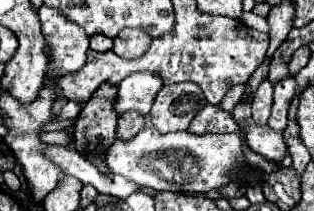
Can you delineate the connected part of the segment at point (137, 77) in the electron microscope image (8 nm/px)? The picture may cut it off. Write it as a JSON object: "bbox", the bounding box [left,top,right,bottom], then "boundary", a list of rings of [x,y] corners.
{"bbox":[114,71,162,117],"boundary":[[[144,71],[144,73],[134,73],[134,75],[126,77],[118,85],[118,95],[114,101],[116,115],[122,117],[130,109],[136,109],[142,117],[146,117],[152,109],[154,97],[160,89],[162,89],[162,81],[154,73]]]}

